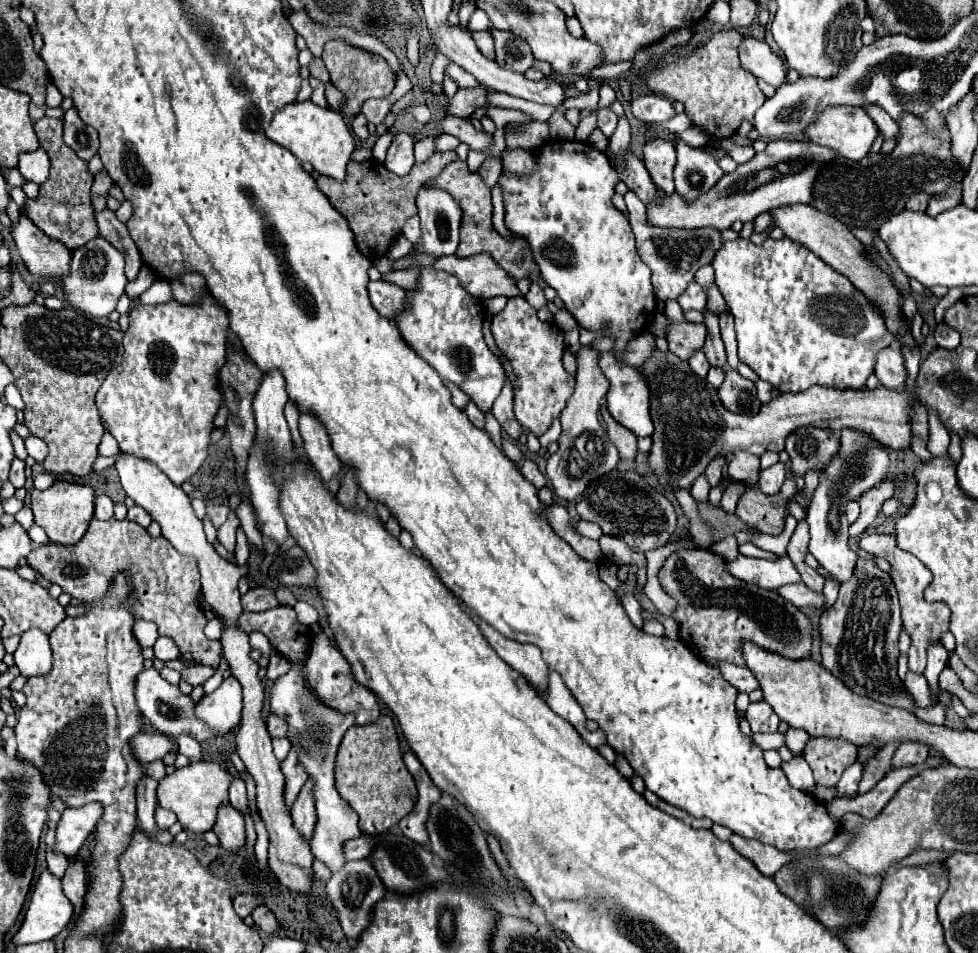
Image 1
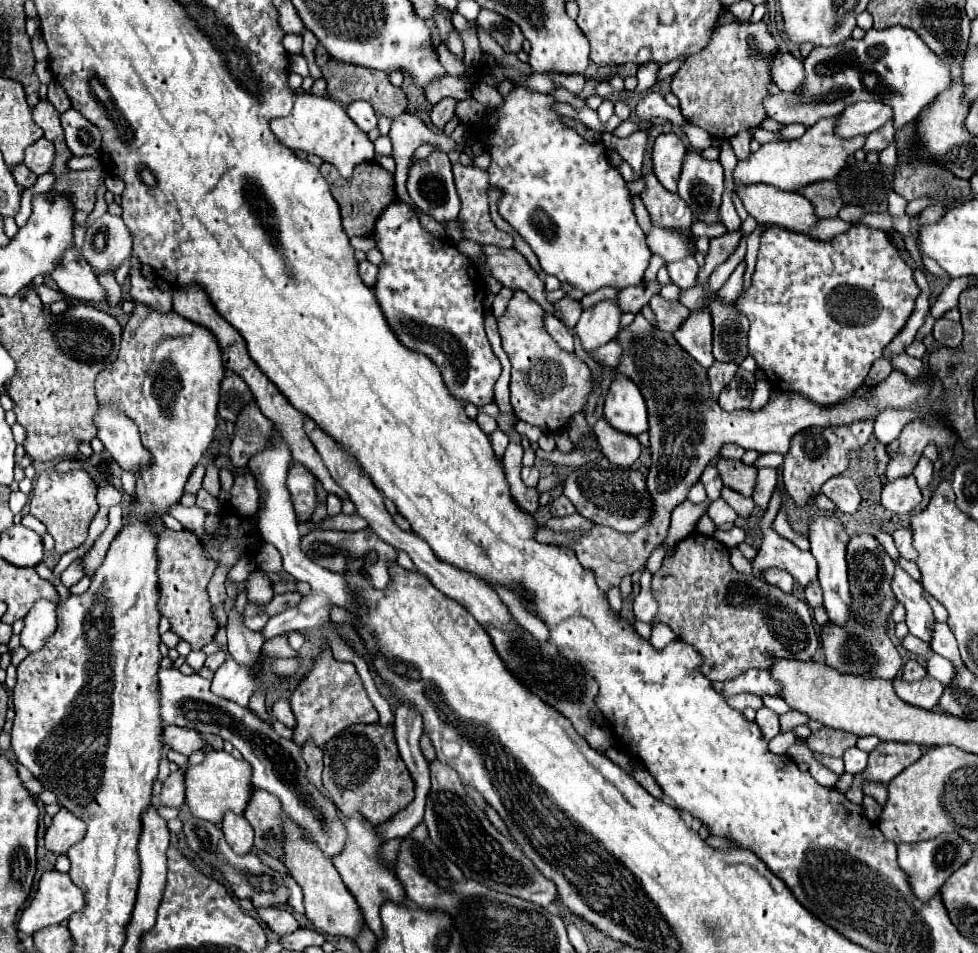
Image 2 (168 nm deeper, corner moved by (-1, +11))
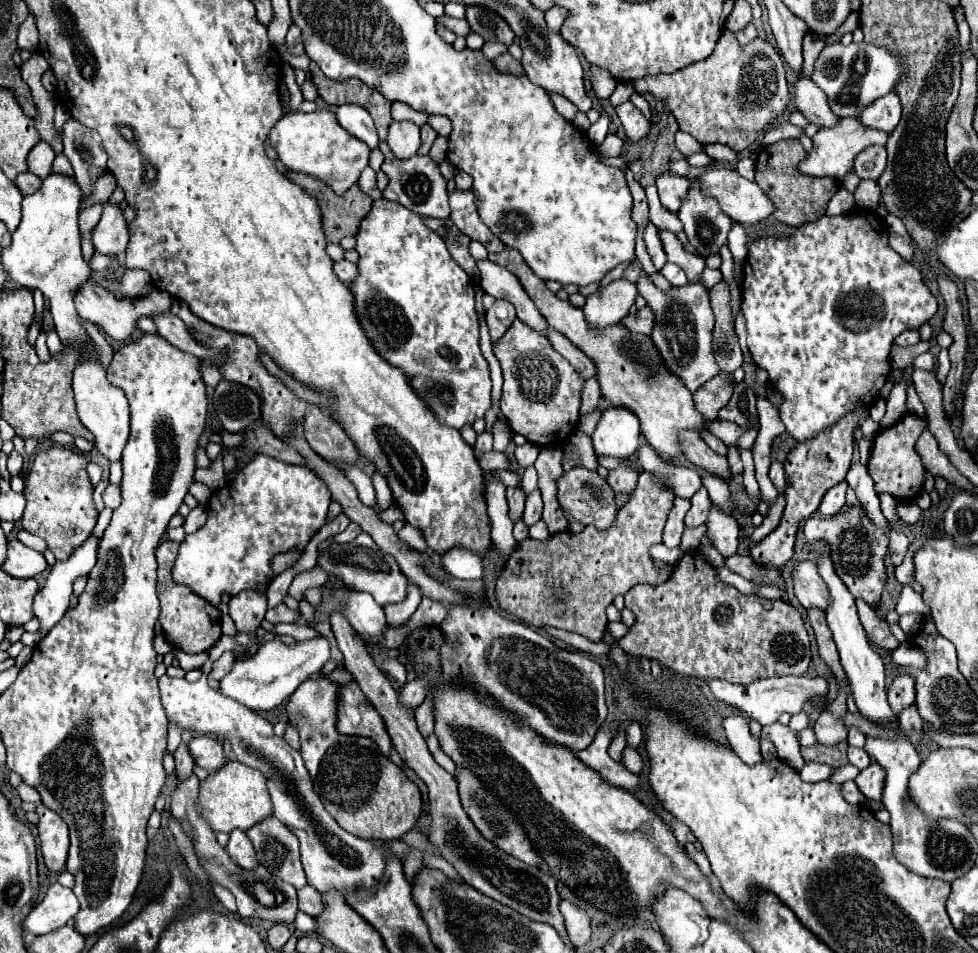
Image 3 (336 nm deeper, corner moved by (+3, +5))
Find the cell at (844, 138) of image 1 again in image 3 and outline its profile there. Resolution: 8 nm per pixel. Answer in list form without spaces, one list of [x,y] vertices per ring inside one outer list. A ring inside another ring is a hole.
[[[889,92],[887,96],[877,98],[865,112],[859,116],[867,128],[877,128],[883,132],[893,132],[901,118],[901,104],[899,96],[895,92]]]

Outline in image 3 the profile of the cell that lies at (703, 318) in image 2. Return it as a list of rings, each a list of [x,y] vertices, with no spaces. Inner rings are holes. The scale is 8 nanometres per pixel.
[[[643,272],[637,282],[639,294],[645,298],[647,306],[655,314],[655,326],[651,332],[651,340],[659,350],[663,364],[673,372],[681,382],[687,386],[689,392],[697,392],[707,380],[719,374],[719,366],[713,358],[713,312],[709,304],[709,294],[701,284],[685,284],[685,286],[671,286],[669,290],[659,290],[653,282],[647,280]],[[683,308],[683,310],[673,310]]]

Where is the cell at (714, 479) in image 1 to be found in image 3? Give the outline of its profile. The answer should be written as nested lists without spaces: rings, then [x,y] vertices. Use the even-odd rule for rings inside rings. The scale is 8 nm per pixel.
[[[701,488],[693,498],[691,498],[691,508],[685,516],[685,526],[701,526],[707,516],[709,516],[709,508],[711,508],[711,500],[707,496],[707,490]]]

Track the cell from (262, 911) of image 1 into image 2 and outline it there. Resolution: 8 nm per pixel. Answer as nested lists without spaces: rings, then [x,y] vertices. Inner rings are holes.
[[[263,906],[263,908],[257,908],[257,914],[279,936],[289,934],[289,932],[299,928],[295,916],[289,910],[283,910],[283,908],[277,908],[277,906]]]

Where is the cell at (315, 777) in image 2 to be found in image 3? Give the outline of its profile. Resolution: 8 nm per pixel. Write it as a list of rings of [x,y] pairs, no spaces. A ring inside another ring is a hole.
[[[327,676],[317,680],[305,680],[297,692],[289,698],[285,710],[287,710],[287,722],[297,728],[301,738],[301,756],[305,762],[305,768],[311,776],[317,774],[319,762],[329,746],[333,746],[339,738],[337,732],[337,698],[339,698],[339,684],[327,680]]]

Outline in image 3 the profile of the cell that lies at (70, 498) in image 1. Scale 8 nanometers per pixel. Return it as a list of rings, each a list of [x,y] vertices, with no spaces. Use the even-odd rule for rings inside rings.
[[[51,446],[35,456],[31,466],[25,470],[25,498],[27,506],[21,518],[23,530],[41,536],[57,560],[69,556],[77,546],[81,546],[93,532],[97,524],[97,508],[93,504],[93,484],[87,476],[89,458],[77,450],[63,446]]]

